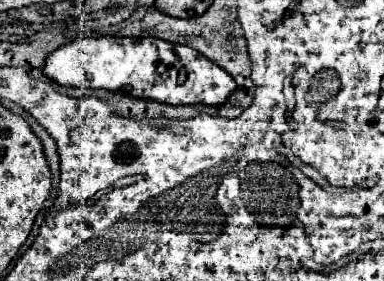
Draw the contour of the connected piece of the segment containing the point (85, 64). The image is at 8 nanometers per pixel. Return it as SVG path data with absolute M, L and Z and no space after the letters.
M84 37L74 39L46 57L42 73L64 87L88 87L132 93L168 105L222 105L234 91L234 79L202 53L152 37Z

